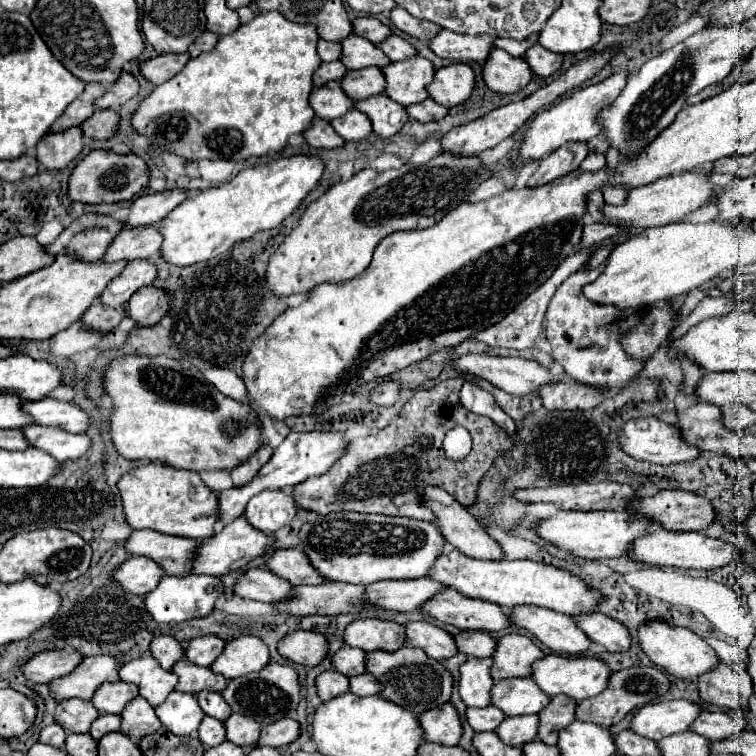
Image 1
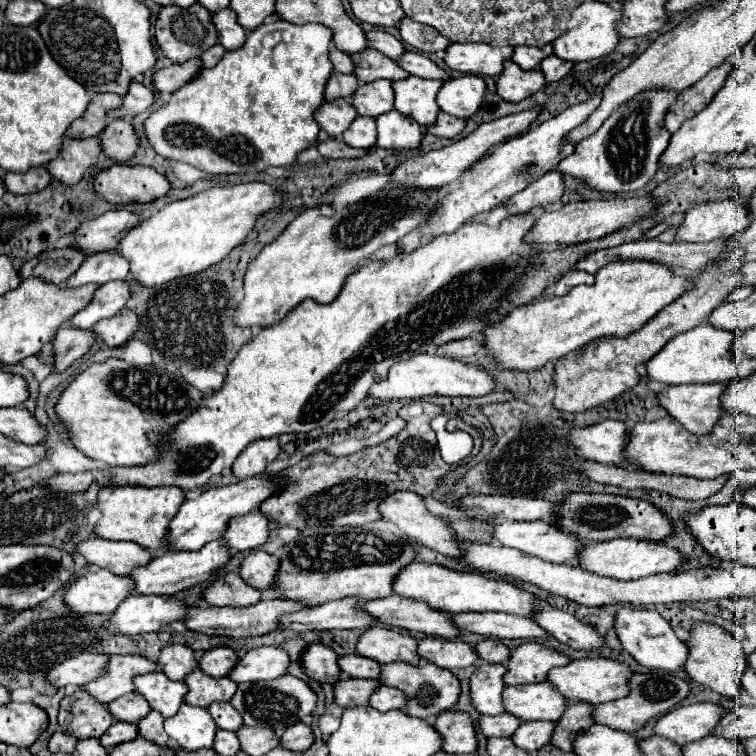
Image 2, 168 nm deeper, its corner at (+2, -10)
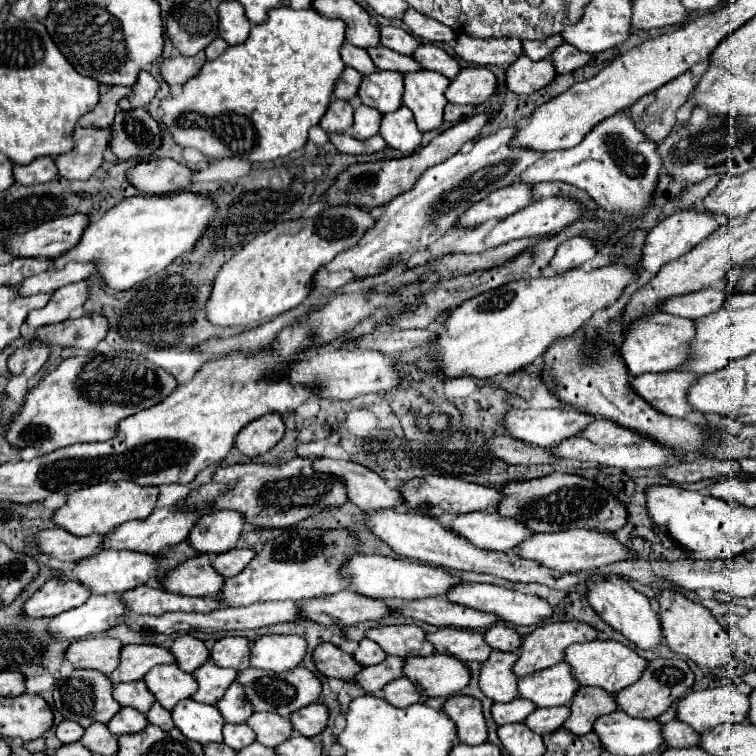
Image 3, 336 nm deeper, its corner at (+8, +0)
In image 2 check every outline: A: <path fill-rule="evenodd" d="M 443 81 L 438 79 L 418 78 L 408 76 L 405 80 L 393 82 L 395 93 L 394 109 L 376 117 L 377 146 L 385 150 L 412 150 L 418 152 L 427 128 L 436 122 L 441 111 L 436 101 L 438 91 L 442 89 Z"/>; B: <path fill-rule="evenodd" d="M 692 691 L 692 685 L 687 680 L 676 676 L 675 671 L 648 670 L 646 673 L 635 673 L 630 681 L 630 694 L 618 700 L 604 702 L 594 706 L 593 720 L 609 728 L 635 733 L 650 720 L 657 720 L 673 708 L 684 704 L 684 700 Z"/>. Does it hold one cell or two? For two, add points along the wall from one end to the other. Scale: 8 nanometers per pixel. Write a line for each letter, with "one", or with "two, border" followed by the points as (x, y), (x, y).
A: two, border (394, 109), (409, 115), (424, 131)
B: one

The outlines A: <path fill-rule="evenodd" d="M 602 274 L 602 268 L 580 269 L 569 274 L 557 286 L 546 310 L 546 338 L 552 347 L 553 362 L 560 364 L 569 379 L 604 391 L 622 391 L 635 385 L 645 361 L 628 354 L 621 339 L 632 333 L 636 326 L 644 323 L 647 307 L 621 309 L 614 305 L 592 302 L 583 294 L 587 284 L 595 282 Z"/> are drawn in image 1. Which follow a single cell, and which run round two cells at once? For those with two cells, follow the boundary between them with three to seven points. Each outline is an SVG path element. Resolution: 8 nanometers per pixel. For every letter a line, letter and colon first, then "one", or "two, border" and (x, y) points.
A: one

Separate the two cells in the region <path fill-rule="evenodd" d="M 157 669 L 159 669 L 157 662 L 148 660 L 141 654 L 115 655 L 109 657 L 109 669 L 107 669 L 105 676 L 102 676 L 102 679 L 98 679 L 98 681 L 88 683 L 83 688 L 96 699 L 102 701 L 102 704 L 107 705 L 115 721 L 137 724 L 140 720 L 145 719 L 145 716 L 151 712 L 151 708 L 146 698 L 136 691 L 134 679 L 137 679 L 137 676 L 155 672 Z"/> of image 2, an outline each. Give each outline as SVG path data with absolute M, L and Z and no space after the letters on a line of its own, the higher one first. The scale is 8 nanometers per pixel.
M115 655L109 657L109 669L98 681L88 683L86 692L108 705L113 700L136 691L134 679L137 676L157 671L157 662L139 655Z
M137 691L119 696L119 698L110 702L107 707L115 721L132 724L137 724L140 720L145 719L145 716L151 712L150 704Z

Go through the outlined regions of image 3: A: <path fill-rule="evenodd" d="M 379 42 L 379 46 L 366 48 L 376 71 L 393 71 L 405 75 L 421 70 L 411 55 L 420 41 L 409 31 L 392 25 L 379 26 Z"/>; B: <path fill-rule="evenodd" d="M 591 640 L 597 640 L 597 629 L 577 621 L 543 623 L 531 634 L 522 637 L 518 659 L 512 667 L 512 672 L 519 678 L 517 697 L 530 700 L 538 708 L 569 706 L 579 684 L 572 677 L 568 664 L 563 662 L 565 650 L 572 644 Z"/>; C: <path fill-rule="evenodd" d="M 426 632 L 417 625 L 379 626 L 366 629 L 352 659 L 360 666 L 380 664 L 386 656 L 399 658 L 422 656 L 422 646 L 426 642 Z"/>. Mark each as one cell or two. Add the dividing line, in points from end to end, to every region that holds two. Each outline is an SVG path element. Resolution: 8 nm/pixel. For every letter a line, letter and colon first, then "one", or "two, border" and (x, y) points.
A: two, border (380, 45), (389, 47), (396, 52), (410, 55)
B: two, border (562, 661), (560, 660), (543, 669), (537, 669), (532, 673), (523, 675), (519, 679)
C: two, border (365, 637), (371, 639), (386, 655)

